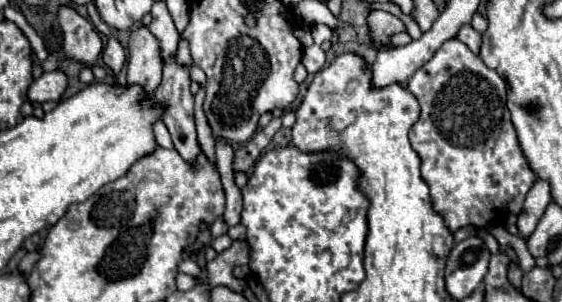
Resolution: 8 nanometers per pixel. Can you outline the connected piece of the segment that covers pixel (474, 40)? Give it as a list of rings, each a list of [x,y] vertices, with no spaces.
[[[470,24],[462,26],[462,30],[456,36],[458,40],[462,40],[474,54],[480,54],[480,44],[482,44],[482,34],[478,34]]]

